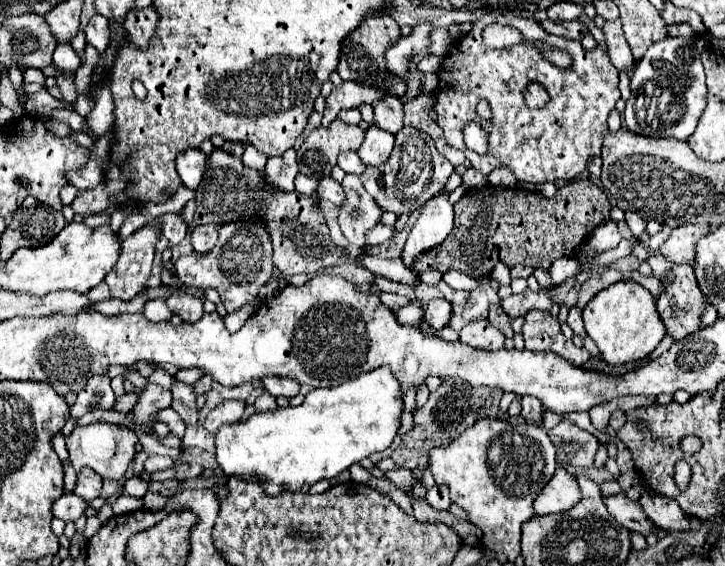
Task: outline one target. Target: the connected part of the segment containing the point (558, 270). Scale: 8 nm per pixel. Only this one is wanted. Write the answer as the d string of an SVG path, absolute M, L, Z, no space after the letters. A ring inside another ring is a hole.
M561 257L557 261L553 261L549 273L551 273L551 279L555 285L563 283L567 277L575 275L575 271L578 271L580 268L580 263L577 263L575 257Z

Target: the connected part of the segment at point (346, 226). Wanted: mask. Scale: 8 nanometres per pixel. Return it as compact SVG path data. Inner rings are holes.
M345 175L341 181L345 189L345 205L339 209L339 227L349 243L355 247L365 247L365 233L373 229L381 219L381 207L365 193L357 175Z

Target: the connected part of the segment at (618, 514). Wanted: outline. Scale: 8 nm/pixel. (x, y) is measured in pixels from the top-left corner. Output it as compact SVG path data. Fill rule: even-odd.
M623 493L615 495L615 497L607 497L605 505L607 505L609 513L617 519L617 523L623 525L629 531L637 531L643 537L647 537L649 533L657 533L659 531L659 527L645 515L641 505L637 501L631 501Z

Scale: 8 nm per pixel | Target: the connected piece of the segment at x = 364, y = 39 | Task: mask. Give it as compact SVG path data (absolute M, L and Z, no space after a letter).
M377 13L371 15L363 21L363 25L359 29L355 29L341 47L341 59L339 59L339 77L345 81L355 81L367 87L375 87L375 89L385 89L391 95L401 97L405 93L405 83L401 81L401 77L393 77L387 69L385 69L385 49L389 49L389 45L393 45L393 41L397 41L397 37L401 37L401 27L395 23L395 19L391 15L385 13Z

